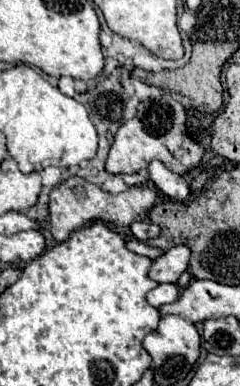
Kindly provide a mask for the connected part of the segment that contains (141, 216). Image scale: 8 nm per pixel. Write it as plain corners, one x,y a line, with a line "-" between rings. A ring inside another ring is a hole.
73,176
53,188
49,194
49,230
57,242
65,242
71,232
79,230
85,222
91,220
105,220
115,226
129,226
135,220
147,220
155,198
157,192
147,186
131,186
121,194
109,194
95,184

